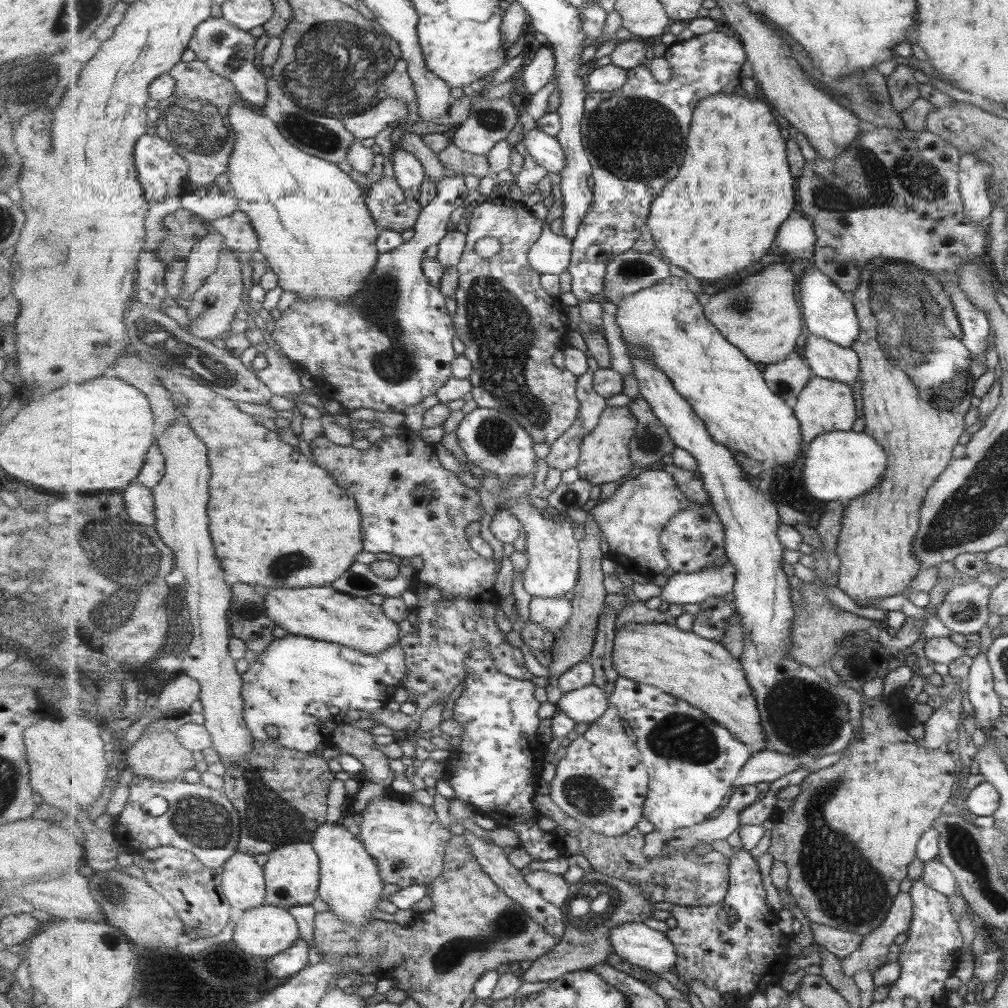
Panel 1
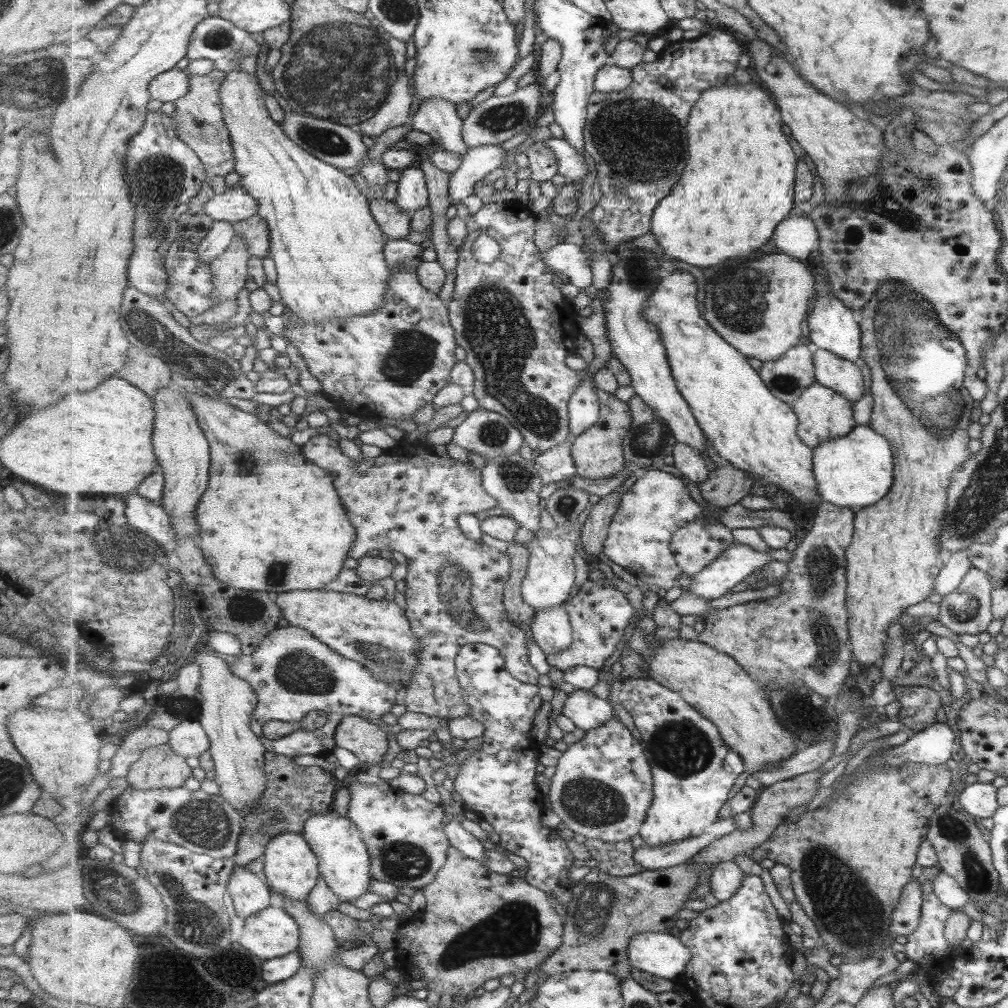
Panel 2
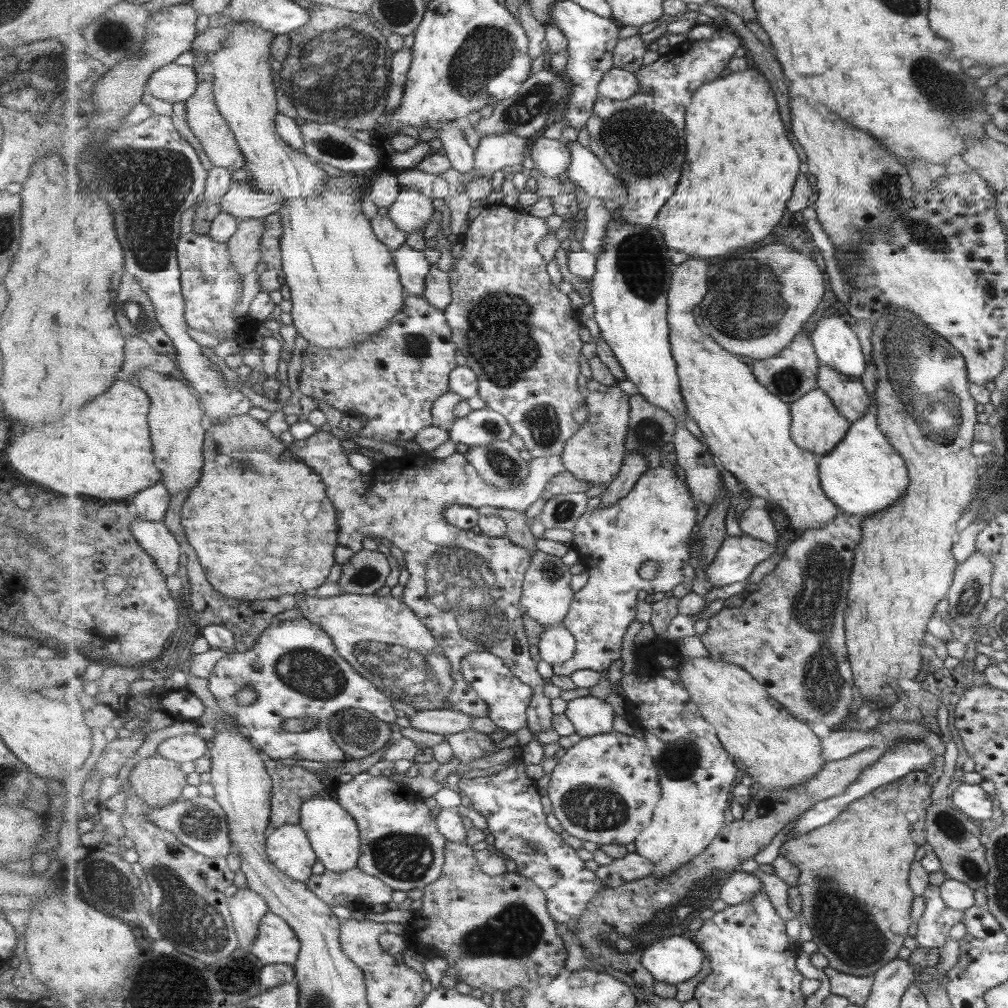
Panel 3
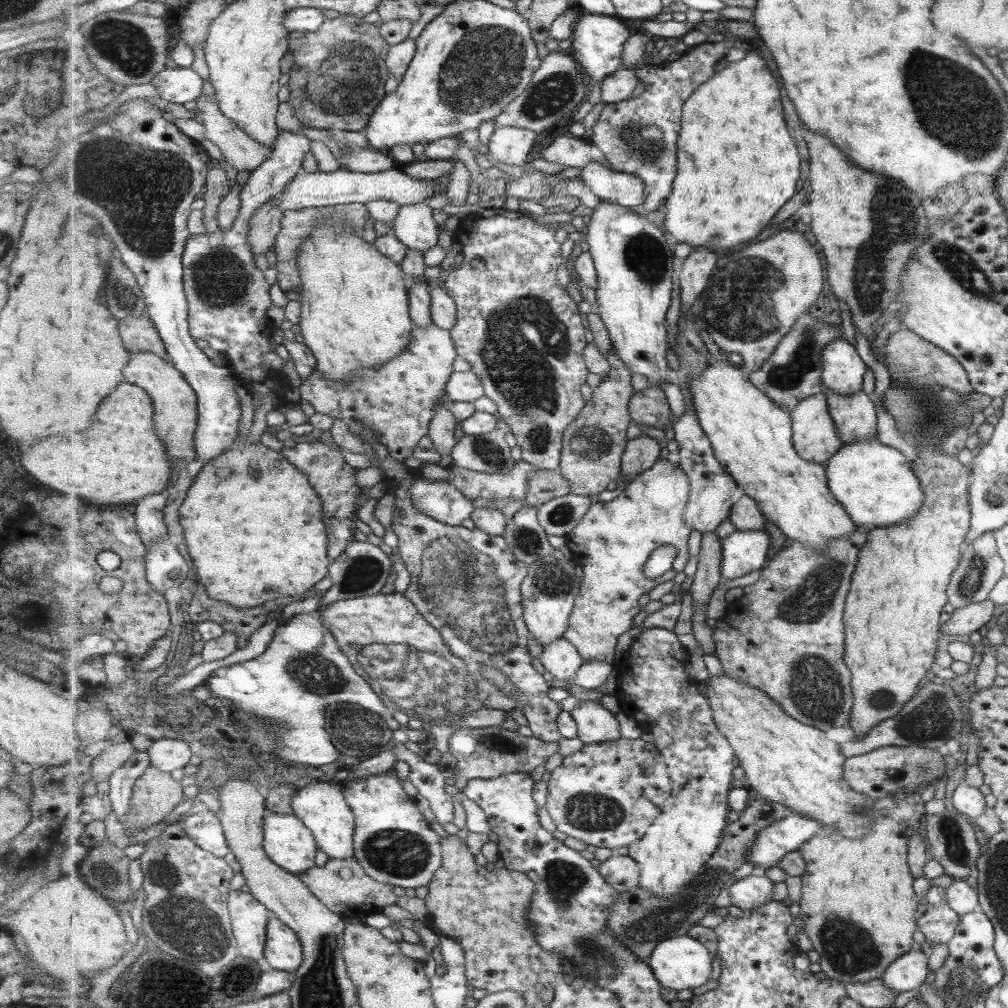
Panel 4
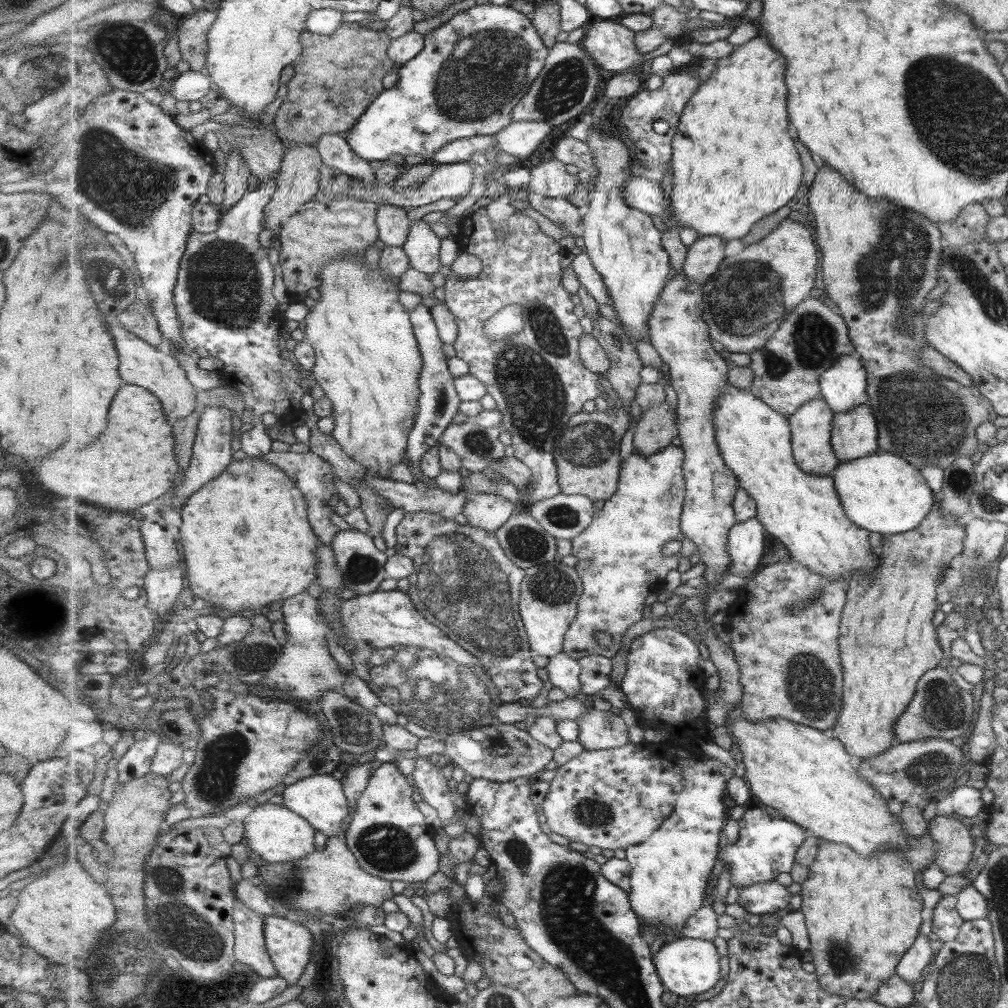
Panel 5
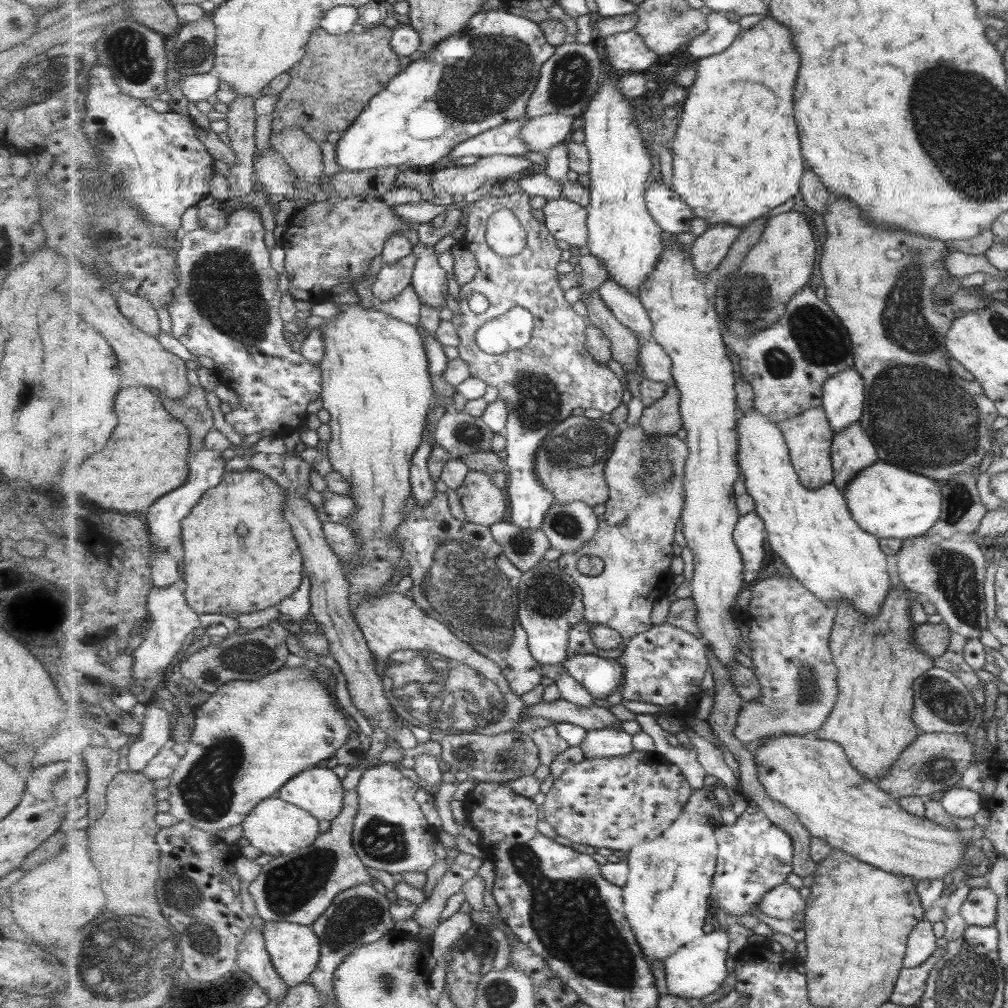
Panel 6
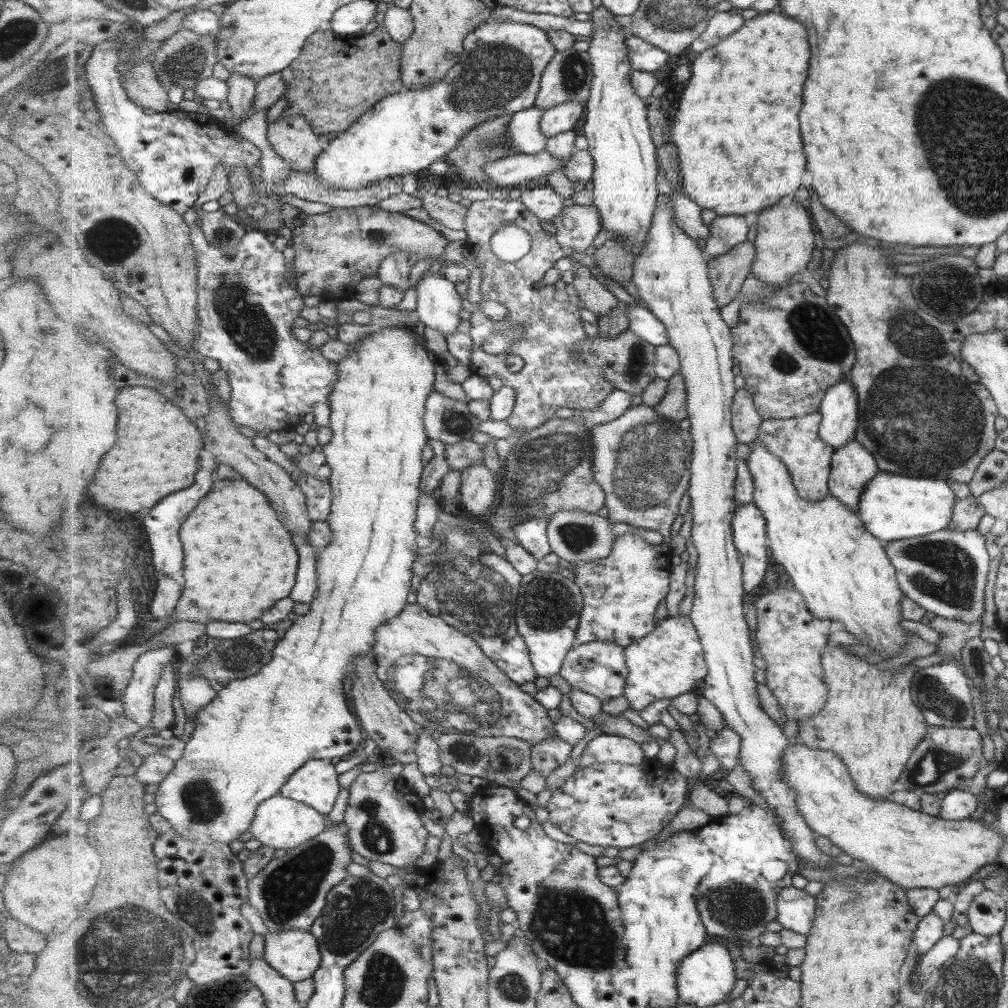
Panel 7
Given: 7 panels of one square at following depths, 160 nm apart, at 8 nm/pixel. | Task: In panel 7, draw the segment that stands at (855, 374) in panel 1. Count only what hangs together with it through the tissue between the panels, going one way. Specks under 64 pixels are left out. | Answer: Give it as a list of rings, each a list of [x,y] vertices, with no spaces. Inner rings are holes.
[[[854,440],[835,451],[829,483],[830,494],[853,512],[859,513],[863,493],[878,471],[871,451]]]

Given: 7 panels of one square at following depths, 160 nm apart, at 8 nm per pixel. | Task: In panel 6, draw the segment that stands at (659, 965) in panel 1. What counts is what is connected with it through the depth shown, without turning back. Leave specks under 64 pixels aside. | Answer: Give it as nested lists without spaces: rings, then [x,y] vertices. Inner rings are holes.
[[[721,929],[706,933],[695,942],[691,942],[680,948],[664,964],[665,979],[668,992],[679,998],[705,998],[709,994],[715,994],[723,982],[727,980],[729,968],[727,958],[729,955],[729,936],[727,931]]]

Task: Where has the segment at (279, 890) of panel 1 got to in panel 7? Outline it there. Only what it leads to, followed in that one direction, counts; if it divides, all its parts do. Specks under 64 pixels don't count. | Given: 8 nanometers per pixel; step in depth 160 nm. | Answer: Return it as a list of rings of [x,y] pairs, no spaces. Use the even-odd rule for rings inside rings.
[[[279,794],[268,798],[259,805],[250,832],[256,840],[265,846],[272,847],[275,850],[289,851],[318,837],[328,827],[326,816],[315,810],[315,807]]]

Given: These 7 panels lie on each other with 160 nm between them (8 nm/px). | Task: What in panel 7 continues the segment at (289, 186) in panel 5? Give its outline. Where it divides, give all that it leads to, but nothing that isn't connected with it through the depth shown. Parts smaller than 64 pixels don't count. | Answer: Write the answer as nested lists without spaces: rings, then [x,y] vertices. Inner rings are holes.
[[[281,116],[269,124],[268,142],[294,171],[314,172],[326,145],[305,116]]]

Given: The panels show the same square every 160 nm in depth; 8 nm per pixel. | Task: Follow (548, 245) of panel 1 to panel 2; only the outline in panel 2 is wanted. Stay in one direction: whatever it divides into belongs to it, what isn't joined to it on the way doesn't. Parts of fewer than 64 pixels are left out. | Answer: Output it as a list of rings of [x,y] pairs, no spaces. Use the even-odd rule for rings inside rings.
[[[561,242],[543,256],[547,266],[554,272],[566,275],[569,282],[579,289],[589,288],[594,284],[592,262],[583,246]]]

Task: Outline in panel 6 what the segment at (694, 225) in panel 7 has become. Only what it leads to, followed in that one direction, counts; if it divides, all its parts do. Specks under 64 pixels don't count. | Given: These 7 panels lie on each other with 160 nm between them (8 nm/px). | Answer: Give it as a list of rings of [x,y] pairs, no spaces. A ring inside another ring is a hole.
[[[662,181],[653,182],[646,192],[646,199],[650,213],[665,234],[691,231],[691,223],[696,220],[696,214],[674,188],[665,186]]]

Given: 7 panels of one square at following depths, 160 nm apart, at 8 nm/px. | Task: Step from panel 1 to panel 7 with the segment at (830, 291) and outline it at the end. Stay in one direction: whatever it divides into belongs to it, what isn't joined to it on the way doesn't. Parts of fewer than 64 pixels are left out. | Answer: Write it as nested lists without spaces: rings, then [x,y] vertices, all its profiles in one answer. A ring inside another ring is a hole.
[[[850,380],[832,386],[826,393],[820,410],[820,434],[827,444],[839,449],[856,440],[860,422],[858,394]]]

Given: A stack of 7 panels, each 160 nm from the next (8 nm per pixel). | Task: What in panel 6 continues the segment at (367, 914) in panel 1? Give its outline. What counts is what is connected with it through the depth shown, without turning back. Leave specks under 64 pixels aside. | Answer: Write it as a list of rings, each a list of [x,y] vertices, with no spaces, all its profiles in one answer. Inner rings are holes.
[[[328,766],[305,769],[279,791],[279,797],[331,822],[344,805],[346,791],[341,780]]]

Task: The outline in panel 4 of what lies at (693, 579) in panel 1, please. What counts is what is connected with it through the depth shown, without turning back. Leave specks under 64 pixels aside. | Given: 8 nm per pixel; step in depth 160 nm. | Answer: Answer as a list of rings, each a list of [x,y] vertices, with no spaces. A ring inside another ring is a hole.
[[[763,529],[736,530],[723,539],[722,574],[724,580],[741,578],[769,563],[769,534]]]

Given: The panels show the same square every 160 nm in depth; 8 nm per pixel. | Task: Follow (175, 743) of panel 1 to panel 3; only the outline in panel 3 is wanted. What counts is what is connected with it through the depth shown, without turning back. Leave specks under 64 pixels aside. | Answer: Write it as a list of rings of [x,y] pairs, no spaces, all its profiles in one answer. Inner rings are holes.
[[[158,751],[135,765],[129,772],[129,782],[140,800],[146,804],[146,812],[151,811],[151,808],[161,808],[182,799],[181,796],[184,795],[184,789],[188,785],[187,775],[181,771],[179,764],[173,760],[167,760]]]

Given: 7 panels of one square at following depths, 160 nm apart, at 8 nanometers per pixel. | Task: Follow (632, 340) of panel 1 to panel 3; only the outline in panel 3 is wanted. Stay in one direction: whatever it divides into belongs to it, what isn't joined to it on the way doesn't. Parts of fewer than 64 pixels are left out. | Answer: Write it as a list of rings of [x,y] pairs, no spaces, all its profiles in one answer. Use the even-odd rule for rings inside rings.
[[[686,260],[676,266],[669,291],[668,320],[671,329],[670,341],[688,414],[697,422],[702,431],[702,440],[708,444],[720,464],[732,473],[735,479],[743,482],[752,496],[764,498],[768,507],[779,506],[797,534],[830,524],[838,517],[841,510],[823,490],[818,456],[795,444],[792,437],[790,405],[778,395],[771,394],[745,362],[741,362],[738,356],[729,350],[721,348],[715,339],[711,340],[711,337],[697,326],[694,310],[703,302],[707,292],[709,292],[709,264],[705,260]]]

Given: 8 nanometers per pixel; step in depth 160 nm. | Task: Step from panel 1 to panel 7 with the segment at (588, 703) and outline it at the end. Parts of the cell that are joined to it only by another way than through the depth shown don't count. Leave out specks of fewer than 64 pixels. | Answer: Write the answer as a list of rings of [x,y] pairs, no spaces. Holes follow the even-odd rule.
[[[605,732],[592,739],[583,750],[583,762],[603,762],[642,766],[647,756],[634,740]]]

